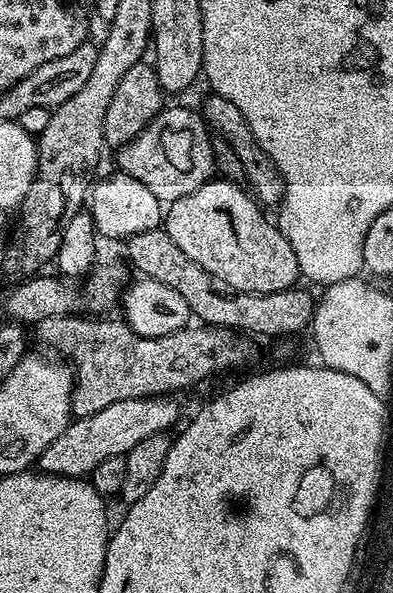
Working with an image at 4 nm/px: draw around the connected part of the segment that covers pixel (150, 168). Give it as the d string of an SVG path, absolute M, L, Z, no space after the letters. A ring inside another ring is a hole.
M167 106L130 143L117 148L117 170L136 177L163 205L169 205L215 178L212 135L197 110Z

